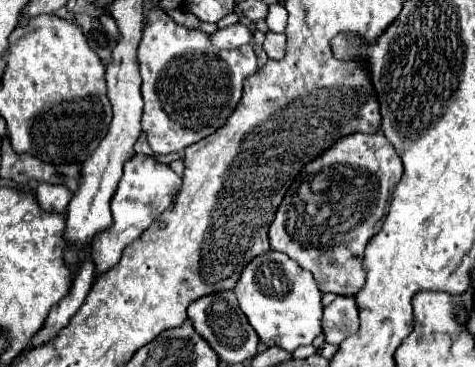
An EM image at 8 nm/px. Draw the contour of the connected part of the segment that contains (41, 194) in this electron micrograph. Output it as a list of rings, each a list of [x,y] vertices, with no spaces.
[[[42,183],[34,189],[34,195],[38,197],[38,205],[48,213],[66,213],[66,207],[70,201],[70,191],[66,191],[64,185]]]

